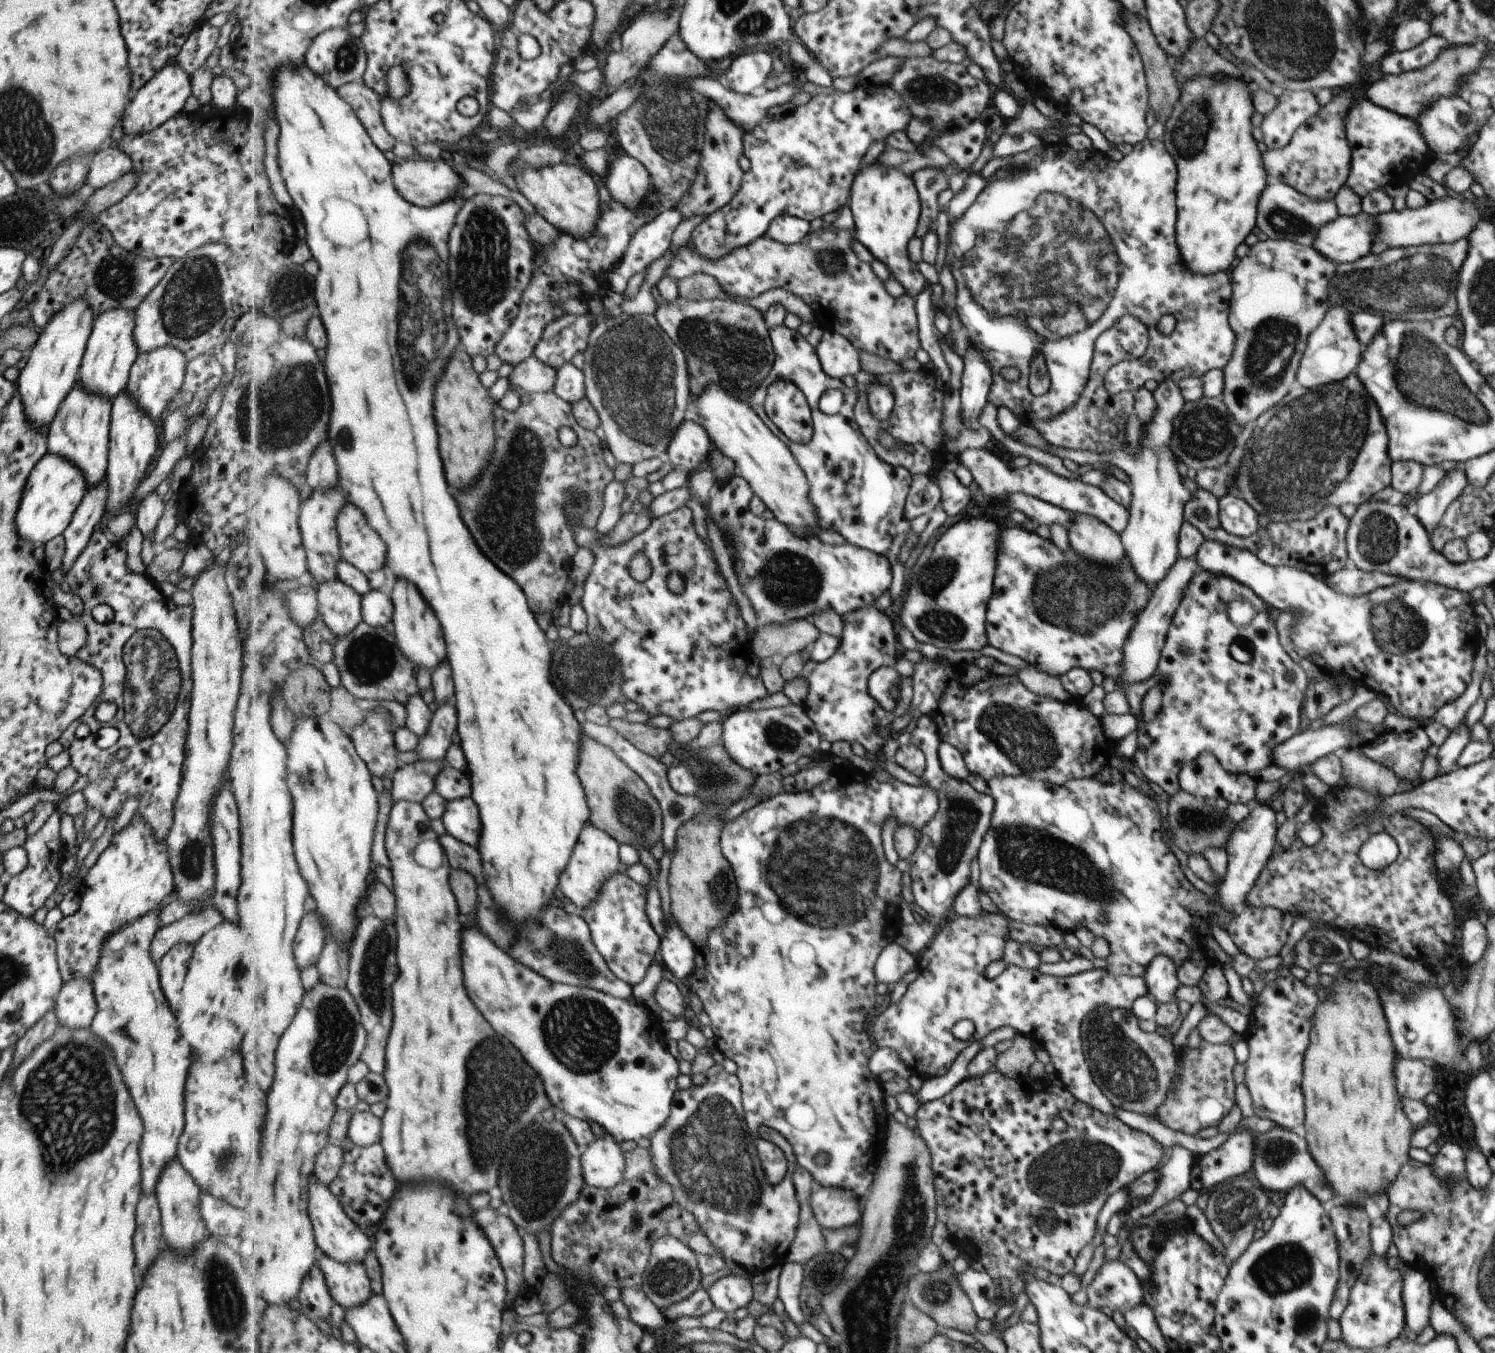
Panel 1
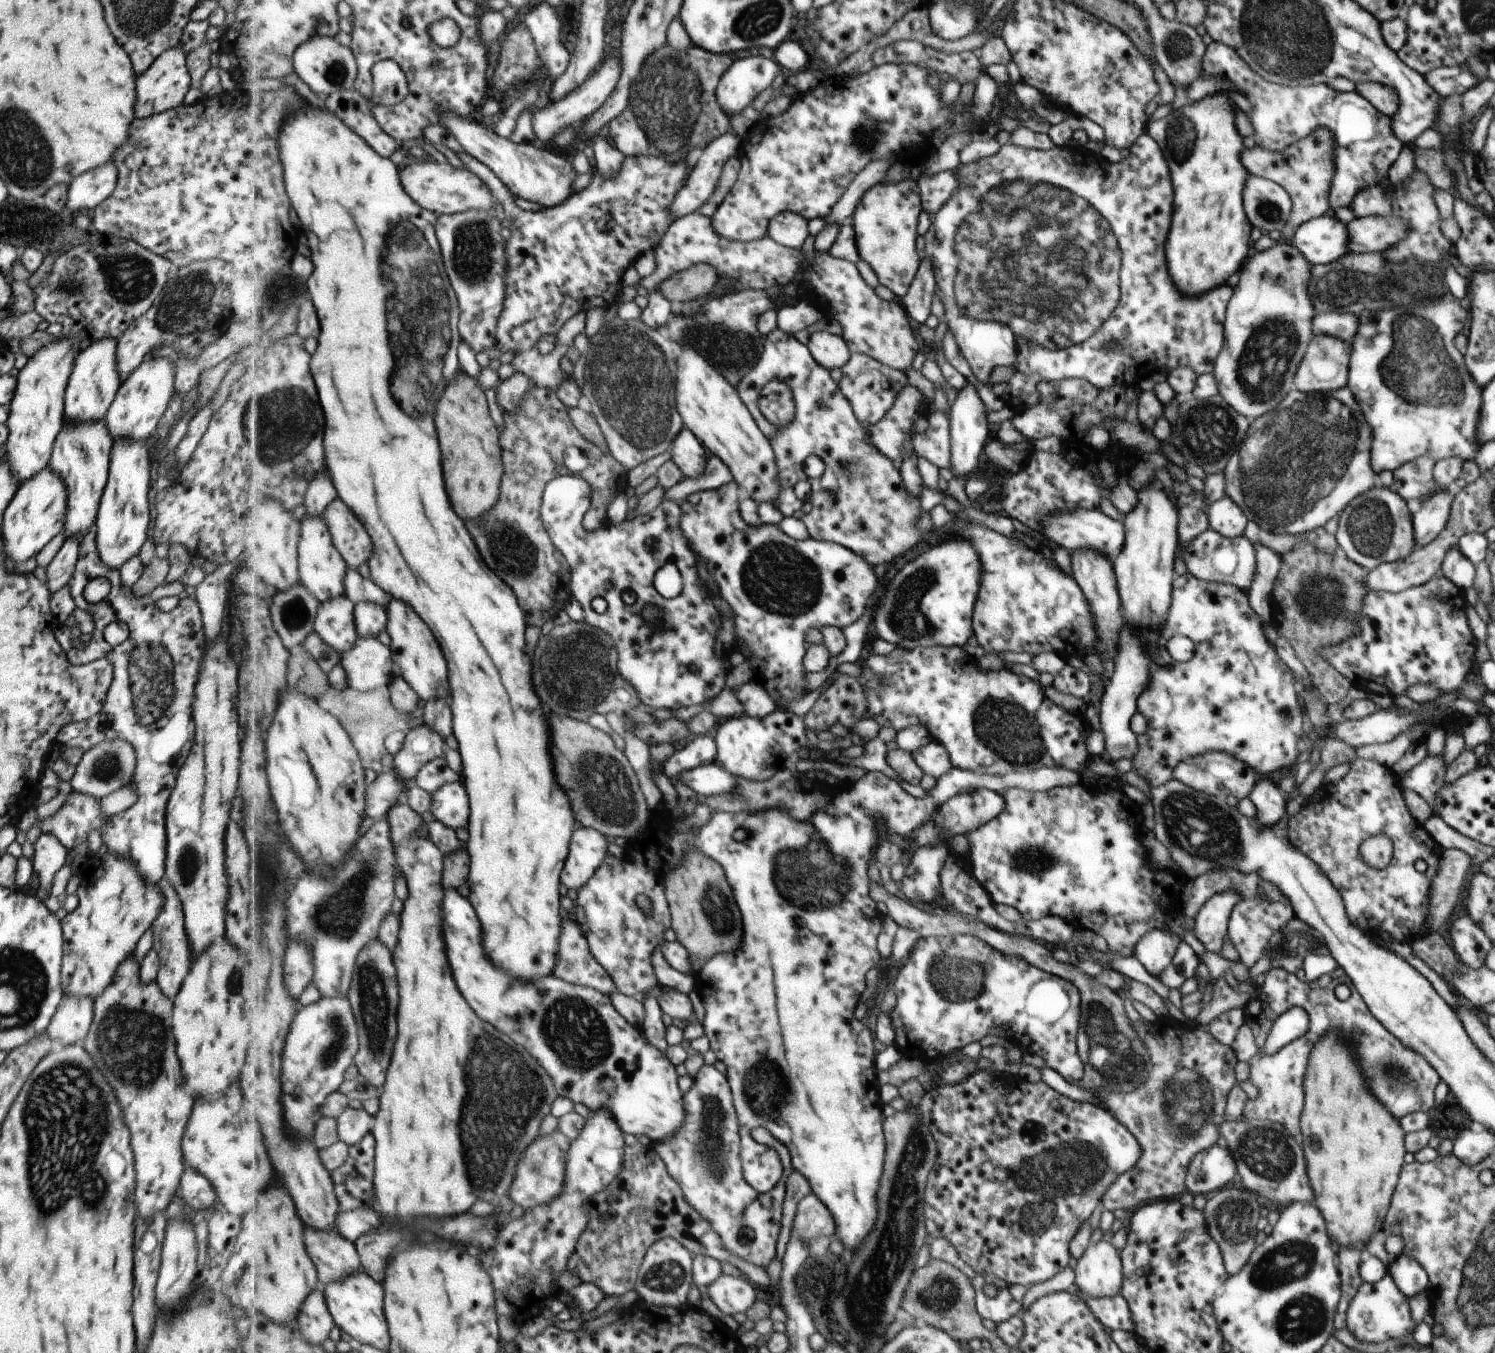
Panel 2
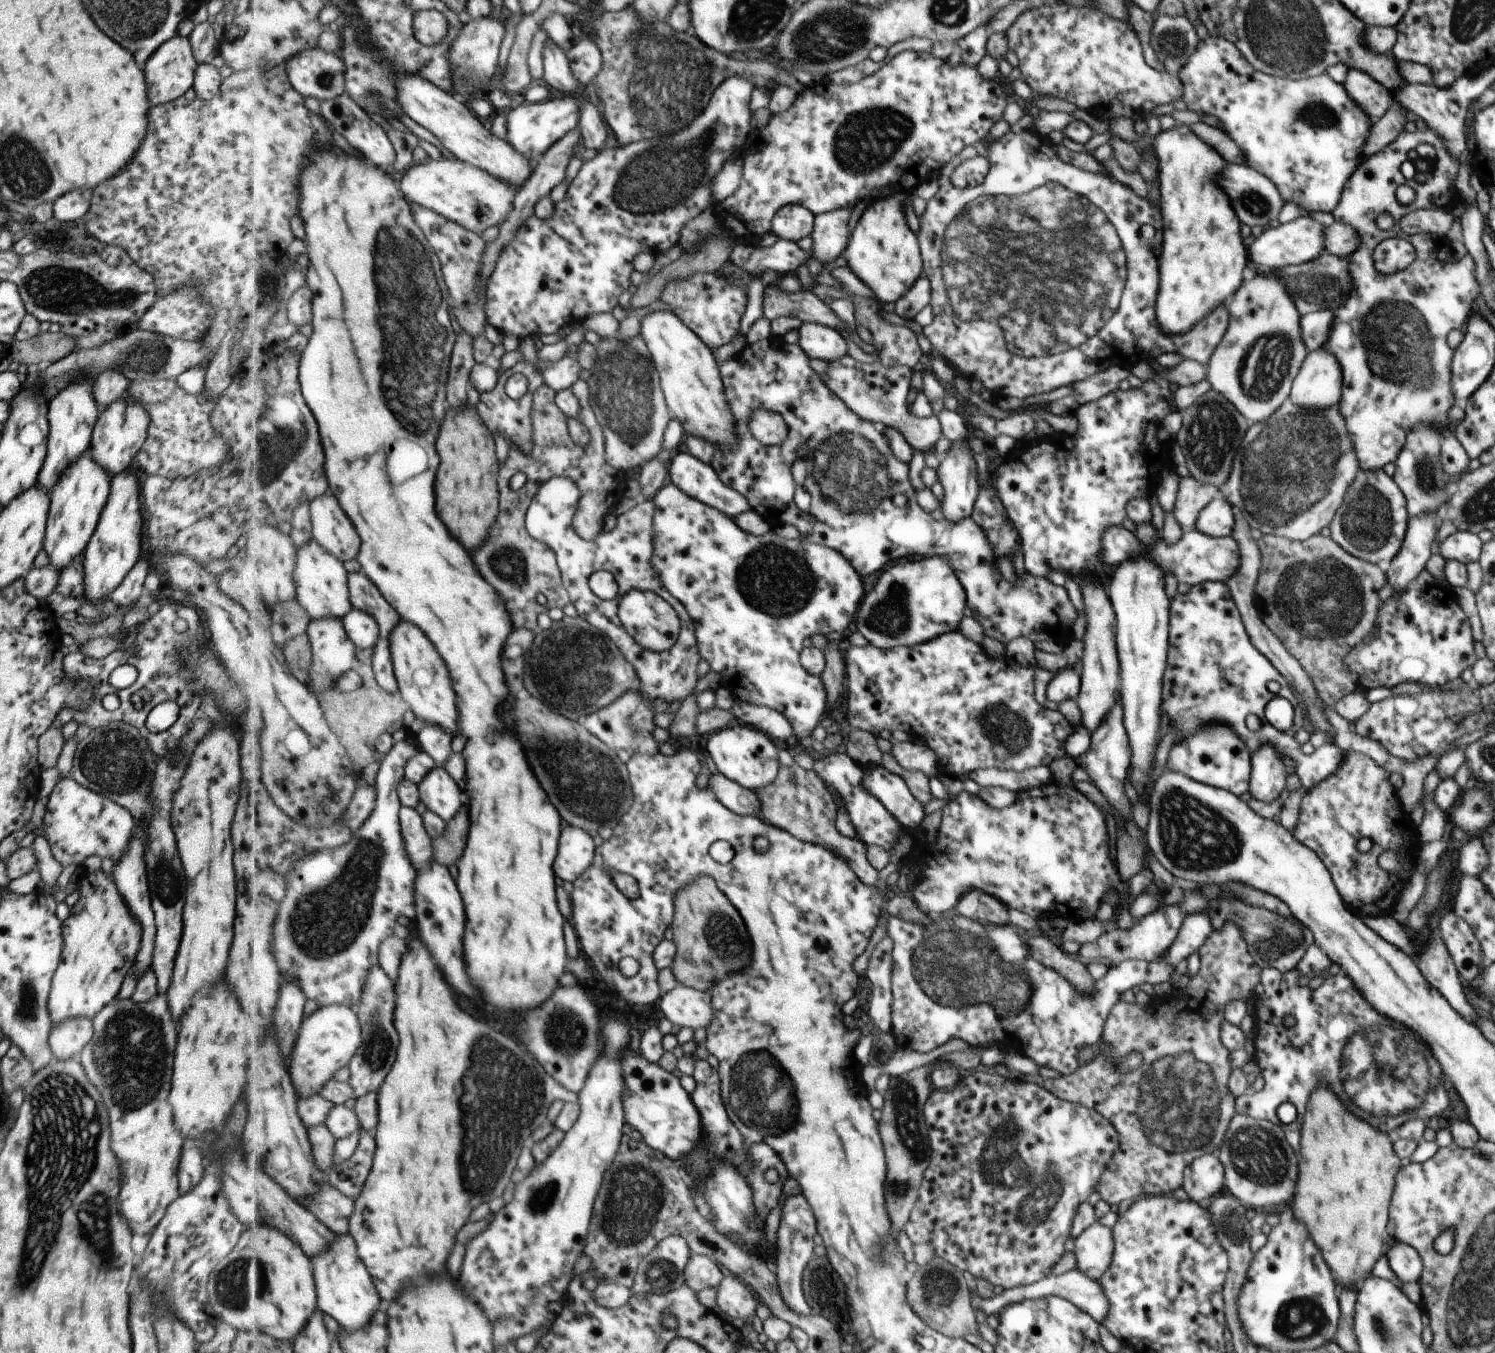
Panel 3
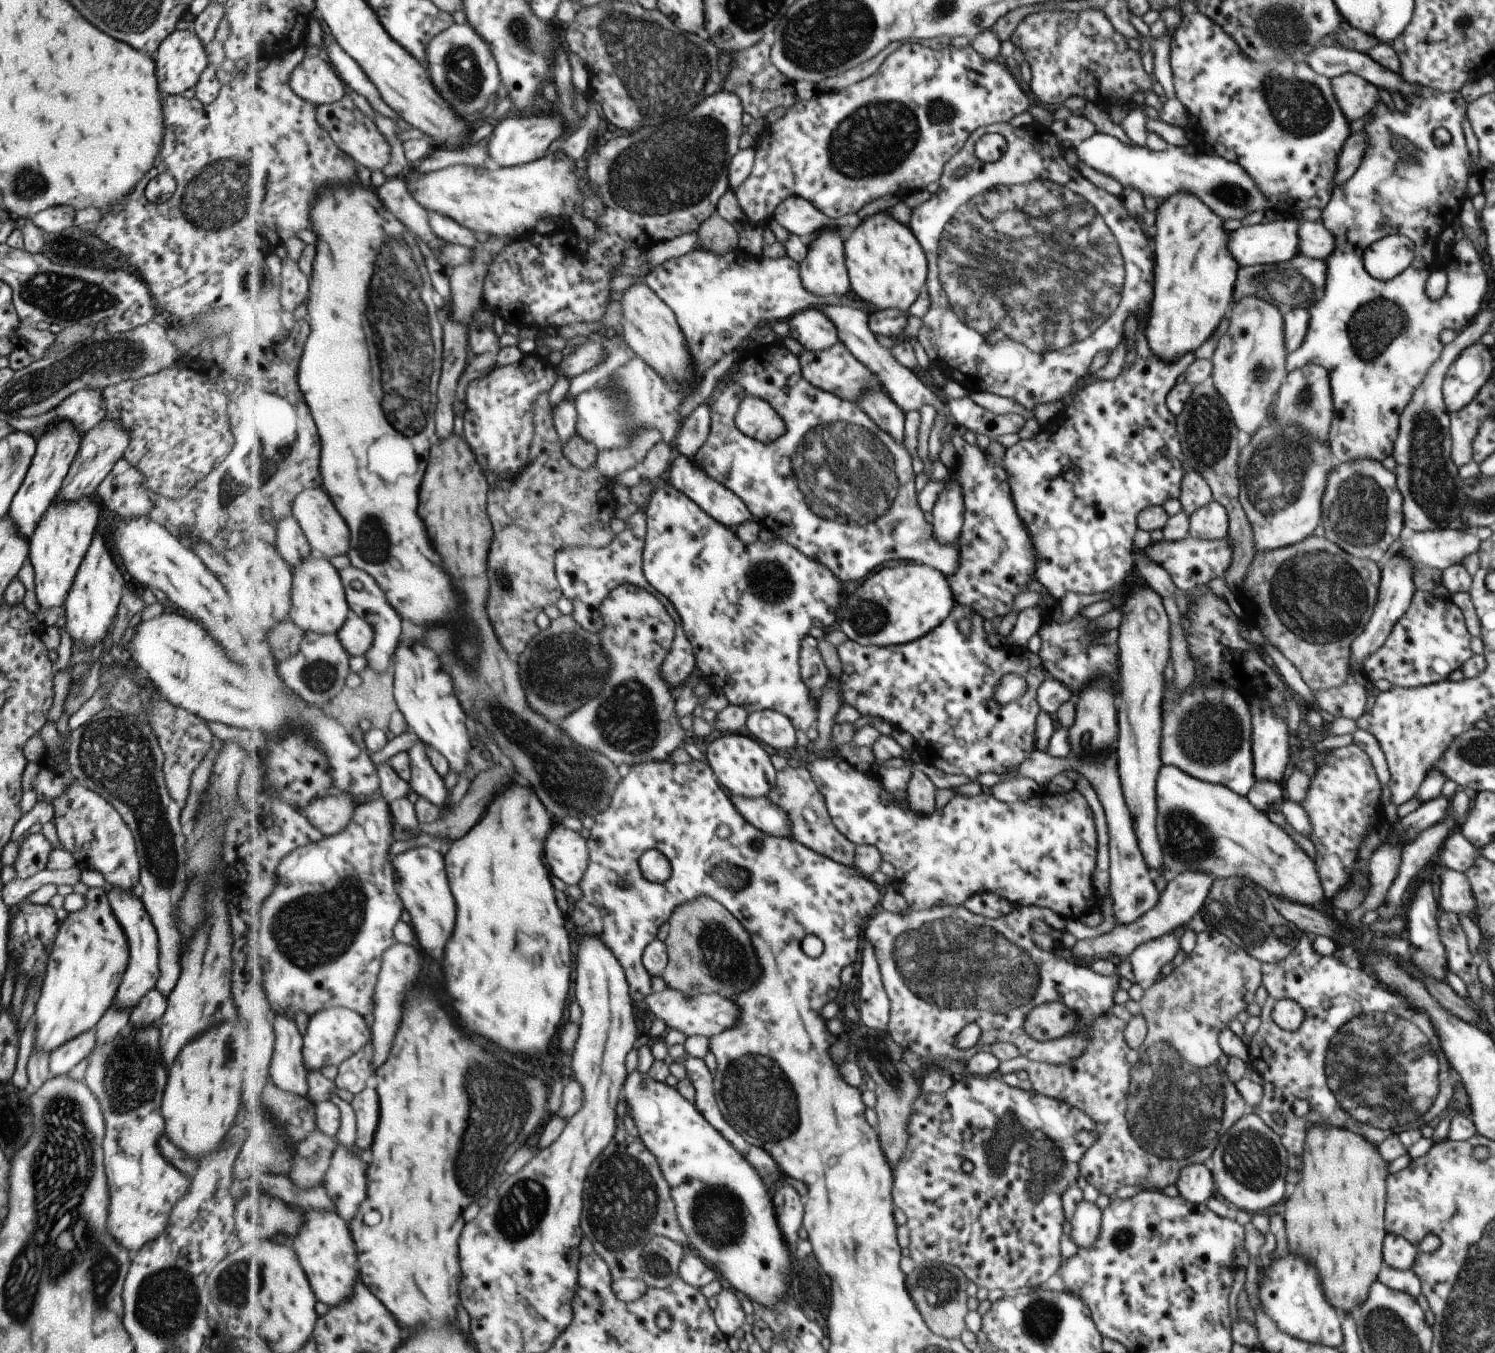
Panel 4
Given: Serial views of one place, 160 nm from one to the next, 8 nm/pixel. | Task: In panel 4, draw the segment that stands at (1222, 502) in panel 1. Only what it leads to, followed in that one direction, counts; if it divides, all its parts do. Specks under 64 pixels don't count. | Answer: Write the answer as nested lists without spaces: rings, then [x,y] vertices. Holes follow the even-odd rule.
[[[1217,501],[1201,505],[1188,516],[1188,534],[1201,539],[1227,539],[1228,516]]]

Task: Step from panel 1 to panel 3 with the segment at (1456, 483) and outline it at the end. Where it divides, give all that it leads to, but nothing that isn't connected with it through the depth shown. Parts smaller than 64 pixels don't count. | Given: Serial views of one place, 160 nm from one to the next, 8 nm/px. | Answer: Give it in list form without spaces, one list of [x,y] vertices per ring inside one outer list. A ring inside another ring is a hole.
[[[1435,513],[1421,514],[1409,520],[1401,551],[1393,556],[1392,563],[1385,570],[1385,576],[1392,588],[1392,594],[1409,590],[1409,585],[1431,557],[1435,545]]]

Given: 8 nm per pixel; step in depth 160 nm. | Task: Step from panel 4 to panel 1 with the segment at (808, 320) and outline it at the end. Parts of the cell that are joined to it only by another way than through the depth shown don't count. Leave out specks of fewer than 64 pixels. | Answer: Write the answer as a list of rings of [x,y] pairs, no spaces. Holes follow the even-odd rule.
[[[824,330],[816,346],[822,367],[832,378],[843,380],[845,376],[853,378],[862,371],[860,351],[847,337],[832,330]]]

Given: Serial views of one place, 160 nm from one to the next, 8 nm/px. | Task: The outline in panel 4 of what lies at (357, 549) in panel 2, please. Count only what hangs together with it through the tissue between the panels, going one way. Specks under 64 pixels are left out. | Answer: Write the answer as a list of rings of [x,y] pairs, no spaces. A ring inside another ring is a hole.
[[[319,487],[303,491],[296,498],[293,516],[299,521],[315,554],[328,557],[331,560],[337,555],[348,554],[350,551],[352,536],[348,522],[340,513],[334,500],[325,488]]]

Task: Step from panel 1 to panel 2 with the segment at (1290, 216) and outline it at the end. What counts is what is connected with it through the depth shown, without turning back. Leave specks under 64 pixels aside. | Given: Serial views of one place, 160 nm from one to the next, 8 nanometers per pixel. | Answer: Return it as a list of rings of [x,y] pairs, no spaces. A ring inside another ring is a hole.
[[[1249,176],[1241,190],[1245,217],[1249,224],[1261,231],[1261,235],[1266,235],[1271,230],[1279,232],[1285,227],[1292,202],[1289,202],[1288,193],[1280,185],[1271,179]]]

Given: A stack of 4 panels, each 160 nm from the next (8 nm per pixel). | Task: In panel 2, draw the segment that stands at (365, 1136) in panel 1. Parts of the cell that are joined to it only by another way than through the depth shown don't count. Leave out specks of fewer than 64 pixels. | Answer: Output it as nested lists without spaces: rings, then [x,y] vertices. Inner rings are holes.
[[[347,1108],[339,1118],[337,1118],[337,1130],[340,1141],[353,1147],[363,1140],[365,1134],[369,1134],[371,1126],[375,1123],[375,1118],[366,1112],[365,1109],[353,1110]]]

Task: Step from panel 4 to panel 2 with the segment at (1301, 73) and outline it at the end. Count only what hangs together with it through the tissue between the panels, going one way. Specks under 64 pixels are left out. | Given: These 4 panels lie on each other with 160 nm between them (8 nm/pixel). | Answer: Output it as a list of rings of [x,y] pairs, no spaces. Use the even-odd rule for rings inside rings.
[[[1212,41],[1205,46],[1203,50],[1203,58],[1201,58],[1201,76],[1217,76],[1223,78],[1227,82],[1231,82],[1233,92],[1241,94],[1247,99],[1251,106],[1251,113],[1247,117],[1253,128],[1253,141],[1255,147],[1269,152],[1279,152],[1289,148],[1291,144],[1295,144],[1297,140],[1304,139],[1309,136],[1316,128],[1327,128],[1333,136],[1333,178],[1329,182],[1329,194],[1327,194],[1327,202],[1329,211],[1332,213],[1339,207],[1349,207],[1353,201],[1353,196],[1357,195],[1359,190],[1367,188],[1367,186],[1375,186],[1377,182],[1384,182],[1387,178],[1387,170],[1399,152],[1403,148],[1400,140],[1393,136],[1391,119],[1373,108],[1364,97],[1352,92],[1335,92],[1333,88],[1329,88],[1327,84],[1315,84],[1312,86],[1280,86],[1264,79],[1261,79],[1254,71],[1250,69],[1239,54],[1235,53],[1231,48]]]

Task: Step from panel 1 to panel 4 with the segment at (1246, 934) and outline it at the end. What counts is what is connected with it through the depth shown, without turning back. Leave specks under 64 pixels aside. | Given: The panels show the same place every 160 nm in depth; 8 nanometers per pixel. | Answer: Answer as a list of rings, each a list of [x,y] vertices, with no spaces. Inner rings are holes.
[[[1215,930],[1198,932],[1193,950],[1185,956],[1185,960],[1183,960],[1183,963],[1179,967],[1174,968],[1167,977],[1159,977],[1147,990],[1144,990],[1143,997],[1139,1001],[1129,999],[1124,1003],[1116,1004],[1108,1013],[1101,1015],[1099,1019],[1095,1019],[1091,1023],[1085,1023],[1076,1017],[1071,1009],[1068,1009],[1061,1003],[1045,1003],[1039,1007],[1032,1008],[1027,1016],[1027,1020],[1025,1020],[1025,1032],[1027,1032],[1030,1037],[1033,1037],[1033,1040],[1051,1040],[1057,1037],[1063,1037],[1073,1031],[1079,1031],[1084,1034],[1084,1037],[1087,1037],[1085,1050],[1076,1057],[1075,1060],[1062,1065],[1048,1065],[1035,1064],[1035,1062],[1029,1062],[1029,1059],[1026,1058],[1015,1058],[1015,1060],[1007,1062],[1007,1066],[1001,1061],[1001,1064],[998,1064],[998,1071],[1004,1075],[1008,1072],[1017,1073],[1019,1070],[1025,1070],[1032,1086],[1031,1090],[1060,1101],[1065,1101],[1067,1105],[1072,1105],[1075,1108],[1081,1109],[1081,1112],[1087,1113],[1096,1122],[1098,1139],[1088,1148],[1085,1156],[1082,1157],[1079,1175],[1083,1176],[1087,1184],[1091,1185],[1099,1194],[1105,1194],[1107,1197],[1111,1196],[1111,1194],[1113,1194],[1117,1188],[1121,1188],[1121,1186],[1135,1186],[1135,1188],[1141,1188],[1141,1191],[1161,1191],[1165,1186],[1175,1184],[1179,1178],[1180,1171],[1185,1167],[1201,1163],[1209,1166],[1213,1151],[1216,1150],[1225,1131],[1228,1130],[1241,1115],[1246,1114],[1248,1111],[1244,1098],[1237,1092],[1235,1084],[1228,1079],[1227,1064],[1230,1056],[1225,1055],[1219,1049],[1219,1034],[1227,1027],[1231,1018],[1235,1018],[1239,1012],[1243,1012],[1243,1010],[1247,1008],[1247,1004],[1253,1000],[1253,992],[1255,992],[1257,986],[1261,984],[1263,976],[1263,972],[1259,972],[1259,968],[1262,968],[1262,964],[1259,964],[1256,958],[1249,956],[1244,949],[1236,945],[1223,933]],[[1134,1013],[1143,1014],[1147,1028],[1143,1048],[1138,1051],[1130,1049],[1123,1039],[1123,1028],[1125,1028],[1125,1024],[1131,1020],[1131,1016],[1133,1016]]]

